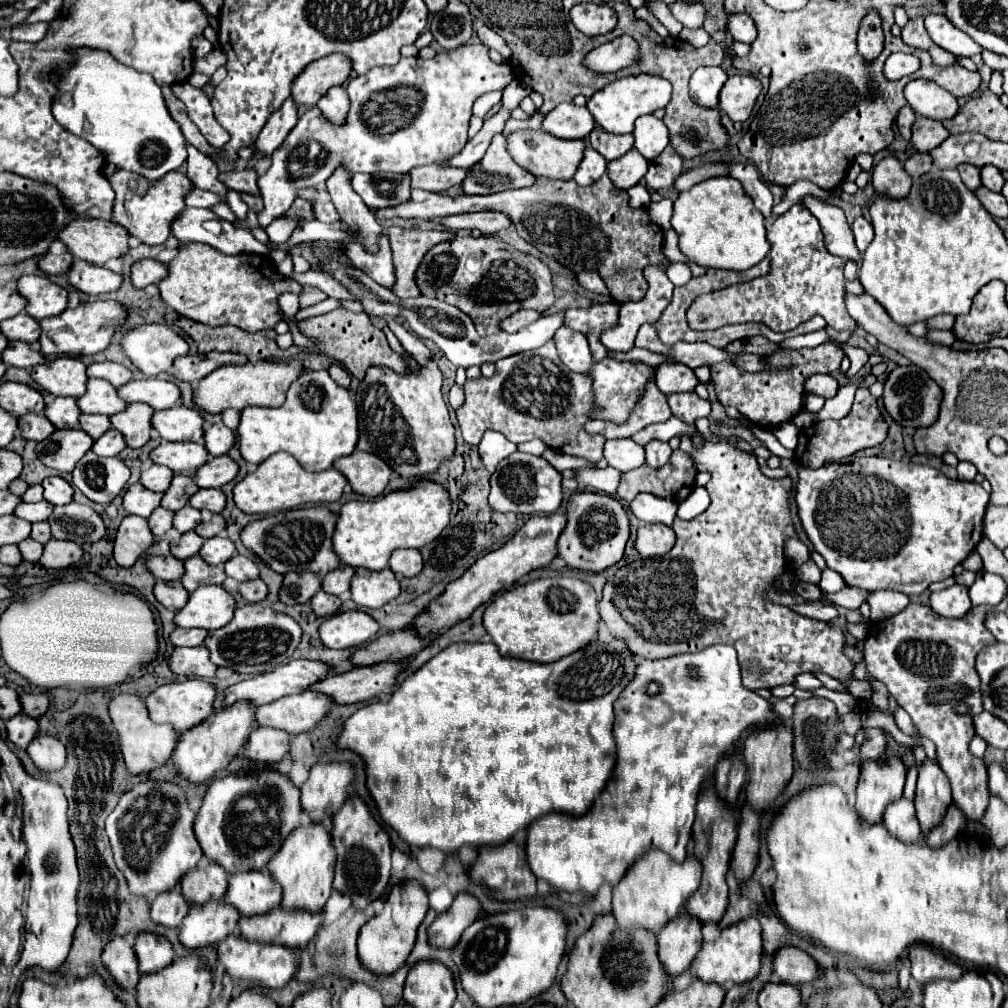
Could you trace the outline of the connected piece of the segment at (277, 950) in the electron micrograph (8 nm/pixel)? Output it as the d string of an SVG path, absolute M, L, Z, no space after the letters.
M238 935L226 937L222 943L216 945L218 957L224 965L224 971L234 979L248 979L256 987L266 987L266 989L282 989L296 973L298 959L300 959L300 949L288 949L280 945L262 945L262 943L248 943L244 939L238 939Z

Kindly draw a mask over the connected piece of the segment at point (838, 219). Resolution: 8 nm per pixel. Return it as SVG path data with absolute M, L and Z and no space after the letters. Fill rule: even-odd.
M812 195L804 197L804 205L820 221L826 249L832 255L838 255L842 259L852 259L852 261L860 263L862 255L860 255L860 251L854 243L854 235L852 235L852 229L850 229L848 221L846 221L844 211L840 207L828 205L828 203L812 197Z

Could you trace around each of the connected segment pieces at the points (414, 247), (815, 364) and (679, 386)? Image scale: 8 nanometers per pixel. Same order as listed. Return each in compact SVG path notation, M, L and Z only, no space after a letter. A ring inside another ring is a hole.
M390 227L388 229L388 239L392 245L392 263L394 263L394 295L400 299L408 297L418 297L420 291L414 283L414 273L426 255L428 249L432 249L436 243L452 239L454 235L450 231L420 231L420 229L400 229L400 227Z
M824 343L814 349L778 349L776 353L768 355L766 359L774 367L770 373L744 373L730 363L718 363L710 367L712 383L722 405L736 407L744 419L754 425L774 429L786 421L792 421L802 411L802 397L804 397L804 381L814 373L832 373L840 369L840 361L844 351L836 343ZM762 421L772 421L762 423Z
M662 363L656 367L656 387L666 393L682 393L682 391L694 391L698 379L690 367L684 367L682 363Z

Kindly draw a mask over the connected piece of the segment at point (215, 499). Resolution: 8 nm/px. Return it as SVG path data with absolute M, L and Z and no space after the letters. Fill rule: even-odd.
M198 489L190 497L190 505L194 509L208 509L212 513L220 513L226 505L226 497L220 489Z

